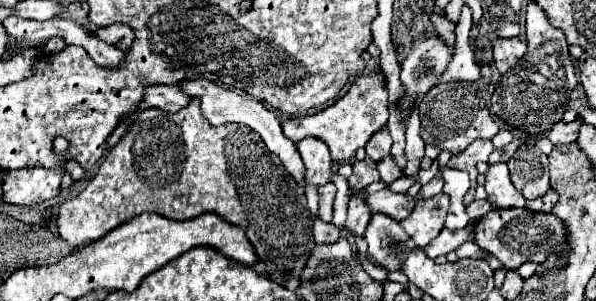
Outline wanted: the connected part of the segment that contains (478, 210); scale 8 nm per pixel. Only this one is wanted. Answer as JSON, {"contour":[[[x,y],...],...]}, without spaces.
{"contour":[[[475,200],[475,202],[471,202],[471,204],[465,208],[465,212],[467,212],[469,218],[481,218],[481,216],[487,214],[489,210],[491,210],[491,204],[489,204],[487,200]]]}

